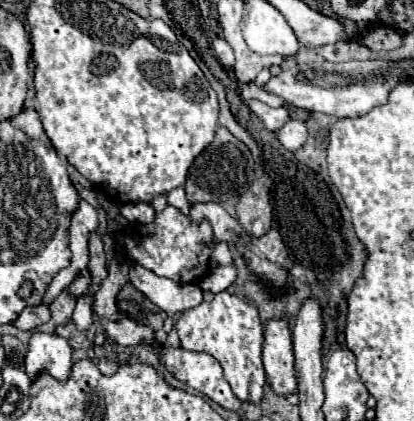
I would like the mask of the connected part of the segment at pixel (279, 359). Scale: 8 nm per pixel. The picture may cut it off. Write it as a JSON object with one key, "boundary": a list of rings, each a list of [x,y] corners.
{"boundary":[[[273,320],[265,324],[263,364],[267,382],[277,396],[289,396],[297,392],[291,328],[285,320]]]}

